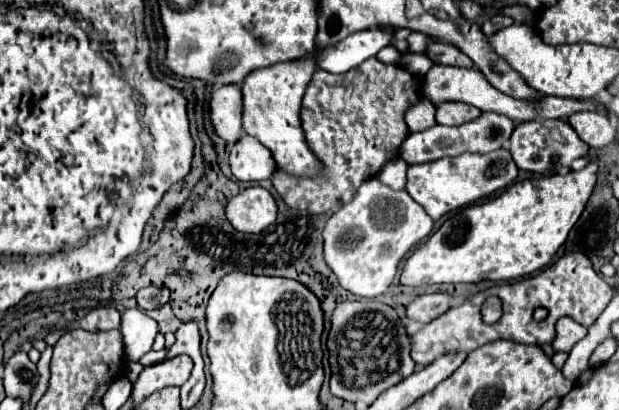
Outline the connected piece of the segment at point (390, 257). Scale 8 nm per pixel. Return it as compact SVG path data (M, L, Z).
M376 178L356 192L350 204L332 214L324 228L324 256L338 276L340 284L360 298L376 298L384 294L398 274L400 260L432 232L434 220L410 198L410 194L394 192Z

